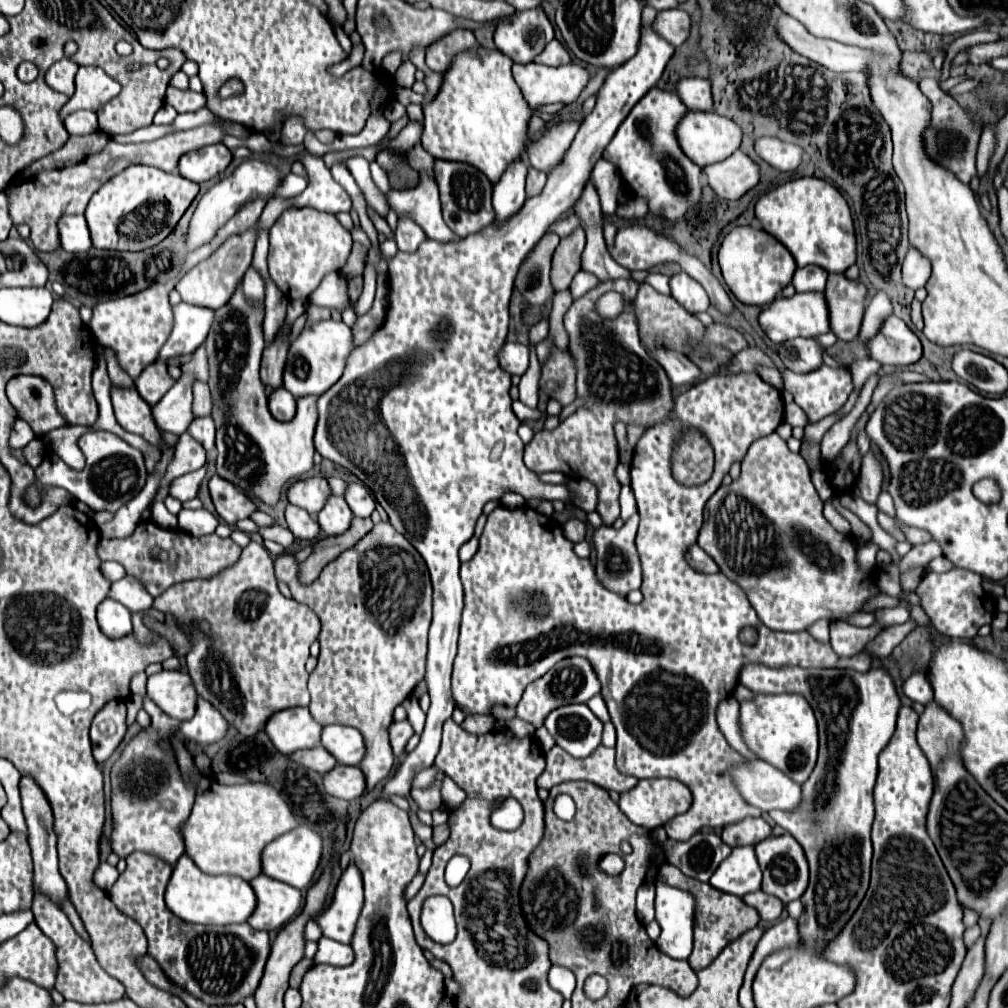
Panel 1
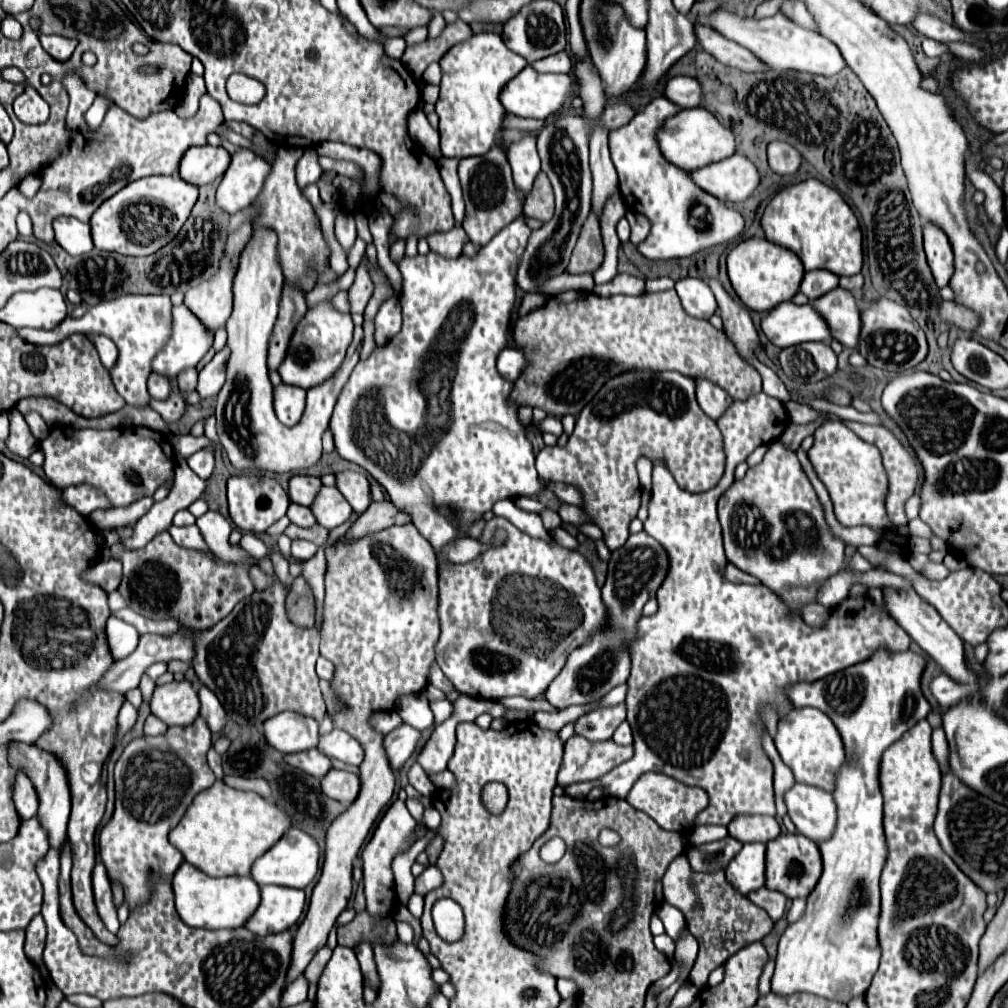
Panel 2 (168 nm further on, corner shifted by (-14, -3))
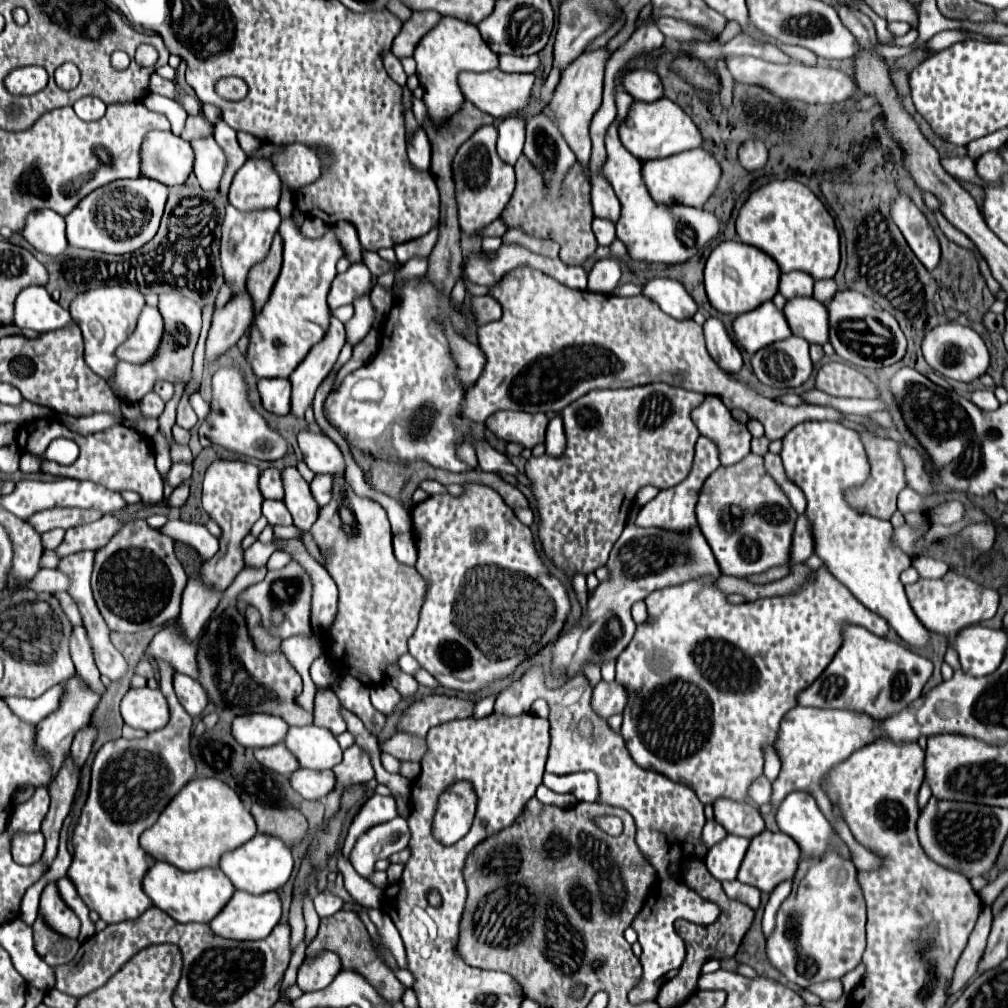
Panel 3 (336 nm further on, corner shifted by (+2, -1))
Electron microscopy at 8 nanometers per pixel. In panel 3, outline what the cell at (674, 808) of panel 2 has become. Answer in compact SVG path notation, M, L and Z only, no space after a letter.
M534 665L534 669L530 669L524 677L516 679L508 689L502 691L496 698L494 704L494 712L503 715L521 715L529 712L532 703L540 699L548 701L550 713L548 713L548 721L550 721L550 735L552 735L552 743L550 743L550 755L548 755L548 763L546 763L546 771L556 775L565 775L570 773L578 773L578 771L592 771L598 777L598 799L602 803L612 807L626 809L634 821L636 821L636 845L642 851L642 855L648 859L650 865L654 865L656 869L656 883L650 889L650 897L646 897L640 913L636 915L636 919L632 921L632 929L638 933L638 943L642 945L642 955L640 955L640 963L644 967L644 975L638 985L628 993L630 1003L642 1003L648 999L656 999L659 987L656 984L658 979L662 979L670 969L678 969L682 965L686 954L686 944L675 930L674 923L676 919L685 919L698 925L710 925L717 921L720 915L718 905L704 901L698 893L690 891L690 887L684 883L682 879L682 865L686 861L690 861L690 857L694 859L704 859L706 857L706 845L700 841L702 835L702 827L704 827L704 805L700 803L700 799L696 797L696 793L680 783L672 783L670 779L666 779L664 775L656 773L656 771L646 771L642 767L638 767L620 733L620 725L622 725L622 713L612 715L608 721L602 717L596 717L594 709L590 707L592 701L592 685L590 681L580 675L580 677L572 677L568 685L560 687L560 689L548 689L544 685L544 669L540 665Z

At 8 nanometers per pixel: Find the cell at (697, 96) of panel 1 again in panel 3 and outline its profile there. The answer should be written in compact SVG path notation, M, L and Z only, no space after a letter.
M628 69L628 73L624 73L622 85L636 101L656 101L662 97L660 79L648 69Z

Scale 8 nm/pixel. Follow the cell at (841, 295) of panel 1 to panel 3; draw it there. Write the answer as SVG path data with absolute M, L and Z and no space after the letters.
M796 297L784 305L782 313L788 317L788 327L796 337L818 345L828 341L828 311L824 303L814 297Z

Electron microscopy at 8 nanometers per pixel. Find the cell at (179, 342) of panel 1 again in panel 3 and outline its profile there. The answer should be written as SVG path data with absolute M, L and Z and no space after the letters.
M144 307L138 317L132 337L128 337L128 341L124 341L124 345L120 345L116 349L116 357L120 361L128 361L128 363L148 361L158 349L158 343L162 337L162 327L164 327L164 321L162 321L158 309Z

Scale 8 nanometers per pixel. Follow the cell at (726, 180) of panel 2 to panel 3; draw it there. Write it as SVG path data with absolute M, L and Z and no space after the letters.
M692 149L688 153L676 153L674 157L664 157L656 161L642 161L642 177L650 197L660 205L688 205L702 207L706 199L714 193L722 171L716 159L704 149Z

